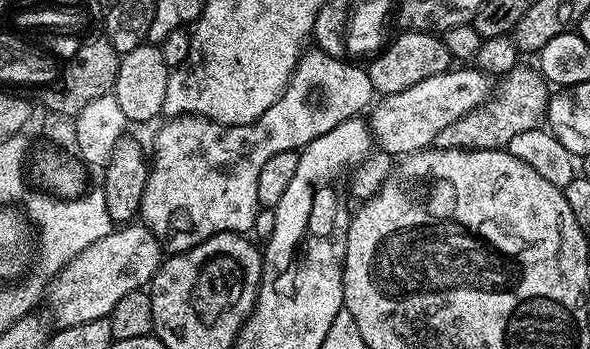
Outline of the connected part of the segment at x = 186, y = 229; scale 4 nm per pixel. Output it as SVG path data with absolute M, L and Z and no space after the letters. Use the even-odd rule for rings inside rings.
M318 49L304 50L291 80L283 90L283 96L252 123L227 127L202 115L176 115L166 120L167 124L155 135L155 152L152 150L149 155L145 193L141 197L138 214L143 226L157 237L164 252L188 251L201 241L226 231L250 232L261 209L257 201L261 165L265 165L273 153L299 151L308 147L314 139L341 125L341 121L362 116L372 106L377 93L369 81L369 73L362 66L354 67L347 62L329 57L329 53Z

